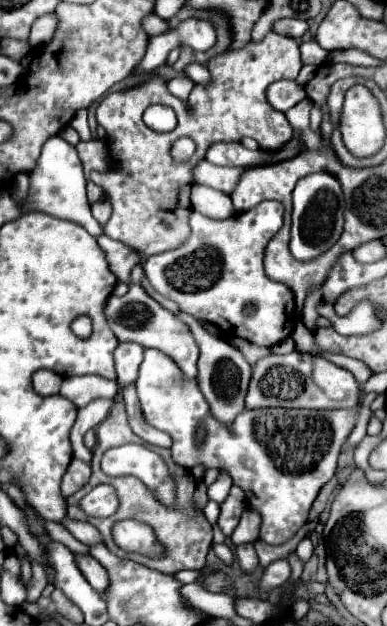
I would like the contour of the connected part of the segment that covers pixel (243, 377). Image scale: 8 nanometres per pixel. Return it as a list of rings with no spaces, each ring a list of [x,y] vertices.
[[[179,311],[177,317],[183,319],[191,327],[191,333],[193,333],[193,337],[195,337],[199,349],[201,349],[199,375],[197,375],[199,389],[205,395],[205,399],[211,407],[211,413],[227,425],[237,417],[237,413],[241,413],[245,409],[245,393],[247,393],[247,385],[249,385],[249,379],[251,379],[251,365],[245,361],[241,351],[237,351],[229,341],[225,341],[221,337],[215,337],[209,331],[205,331],[201,327],[201,323],[195,317],[191,317],[189,313]]]

